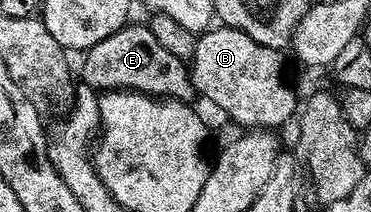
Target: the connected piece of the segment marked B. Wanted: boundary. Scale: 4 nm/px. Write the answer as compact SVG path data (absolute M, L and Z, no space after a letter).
M222 25L212 26L210 29L202 32L196 38L195 41L195 52L193 53L193 57L189 60L189 70L191 72L191 84L195 86L196 92L200 96L204 95L205 98L208 99L209 102L212 103L215 107L220 107L221 110L224 111L225 114L228 115L229 118L232 119L235 123L240 123L240 128L243 129L279 129L275 127L279 127L282 123L292 122L293 116L297 111L297 103L295 107L295 91L293 88L287 84L287 67L283 64L283 55L284 52L282 50L266 47L265 45L261 45L257 41L253 41L253 37L249 37L245 33L241 33L237 29L233 29L232 27L224 27Z

